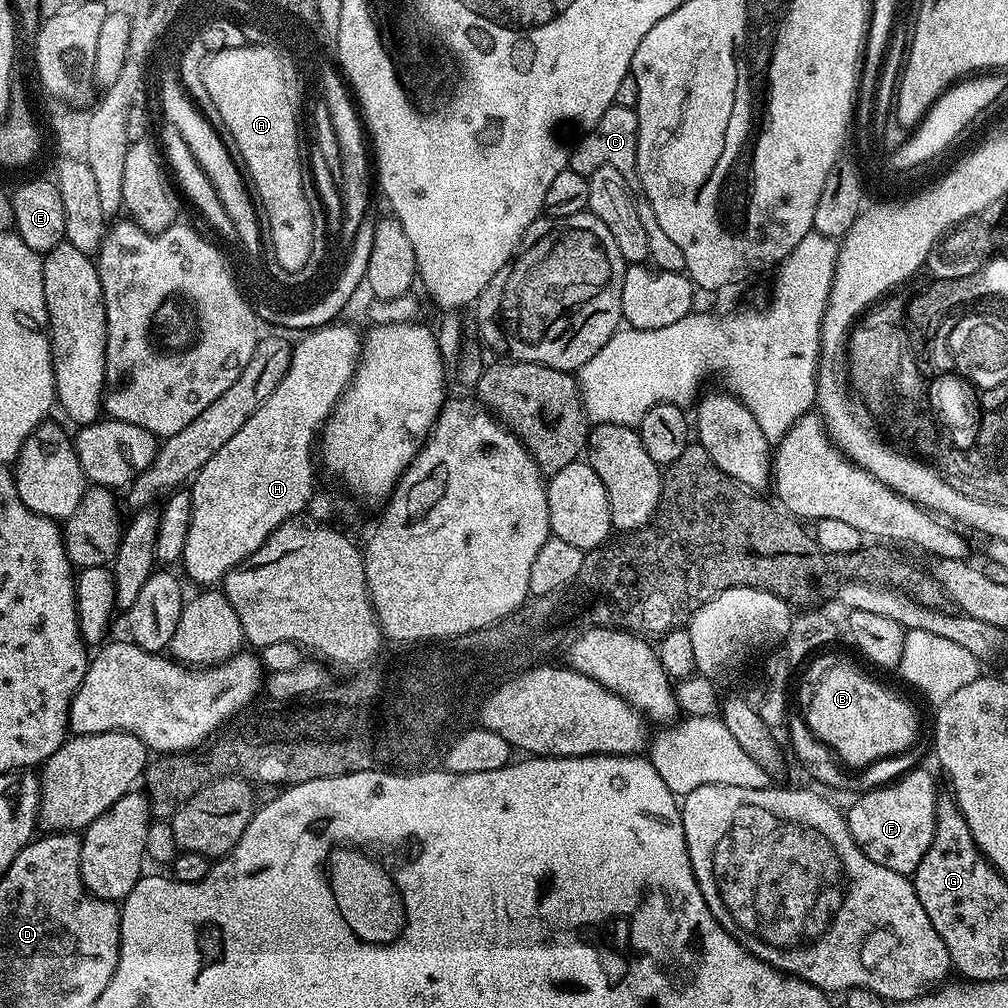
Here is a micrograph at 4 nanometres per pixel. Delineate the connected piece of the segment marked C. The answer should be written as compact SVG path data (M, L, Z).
M612 104L604 111L602 118L598 118L595 126L587 129L575 141L568 158L568 167L573 168L578 174L589 177L594 174L594 170L602 166L614 166L614 170L618 170L618 174L626 178L628 189L632 192L632 201L638 210L638 218L642 222L642 230L646 230L646 242L650 242L648 260L662 272L684 272L686 257L683 256L682 249L662 231L662 226L658 226L658 218L654 218L654 206L650 206L646 194L640 188L640 179L636 173L637 158L638 118L636 109Z

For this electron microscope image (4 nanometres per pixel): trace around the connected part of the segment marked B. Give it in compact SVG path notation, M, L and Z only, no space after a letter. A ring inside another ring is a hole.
M837 662L830 670L826 670L822 682L814 690L814 698L806 705L806 721L814 736L822 741L841 765L849 769L863 770L869 764L890 756L906 752L916 743L916 712L896 692L891 692L884 684L871 680L864 672L844 662Z

